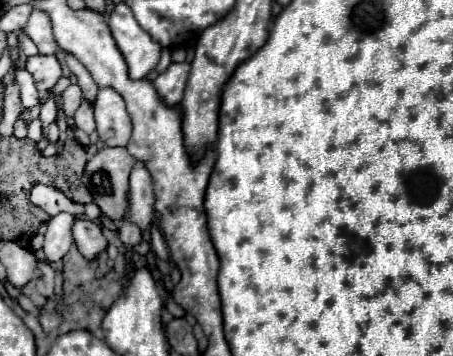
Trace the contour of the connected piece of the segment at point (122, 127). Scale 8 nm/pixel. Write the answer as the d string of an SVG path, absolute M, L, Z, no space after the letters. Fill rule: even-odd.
M101 88L95 104L97 134L107 146L127 146L131 138L131 118L119 92Z

